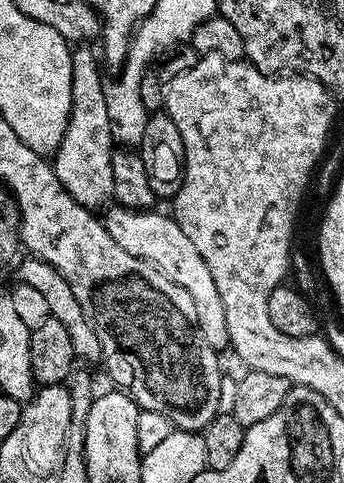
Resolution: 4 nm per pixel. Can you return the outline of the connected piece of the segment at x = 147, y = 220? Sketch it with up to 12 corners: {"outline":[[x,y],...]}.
{"outline":[[107,207],[118,248],[186,288],[202,340],[229,349],[226,308],[175,217]]}

